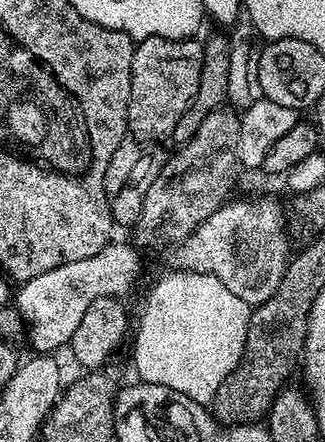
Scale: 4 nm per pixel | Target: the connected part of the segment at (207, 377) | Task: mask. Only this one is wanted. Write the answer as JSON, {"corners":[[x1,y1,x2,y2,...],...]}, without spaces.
{"corners":[[184,268,174,271,174,274,154,284,145,302,141,323,138,326,136,323,135,337,132,339,133,366,137,369,136,377,140,381,163,384,163,388,171,388,198,404,209,404,219,392,219,386,241,362,249,331,251,307,239,300,239,296,235,296,235,292,231,292,231,288,227,288,227,284,223,284,223,280,213,274,200,274]]}

